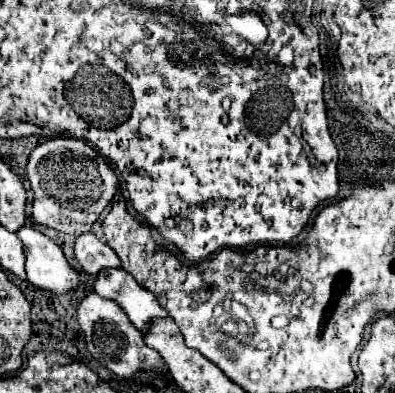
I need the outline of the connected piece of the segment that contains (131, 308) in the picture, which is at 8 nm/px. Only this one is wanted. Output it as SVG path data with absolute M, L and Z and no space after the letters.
M104 269L94 285L100 297L106 297L122 307L132 325L146 331L154 319L168 317L168 311L160 307L158 299L134 281L124 269Z

